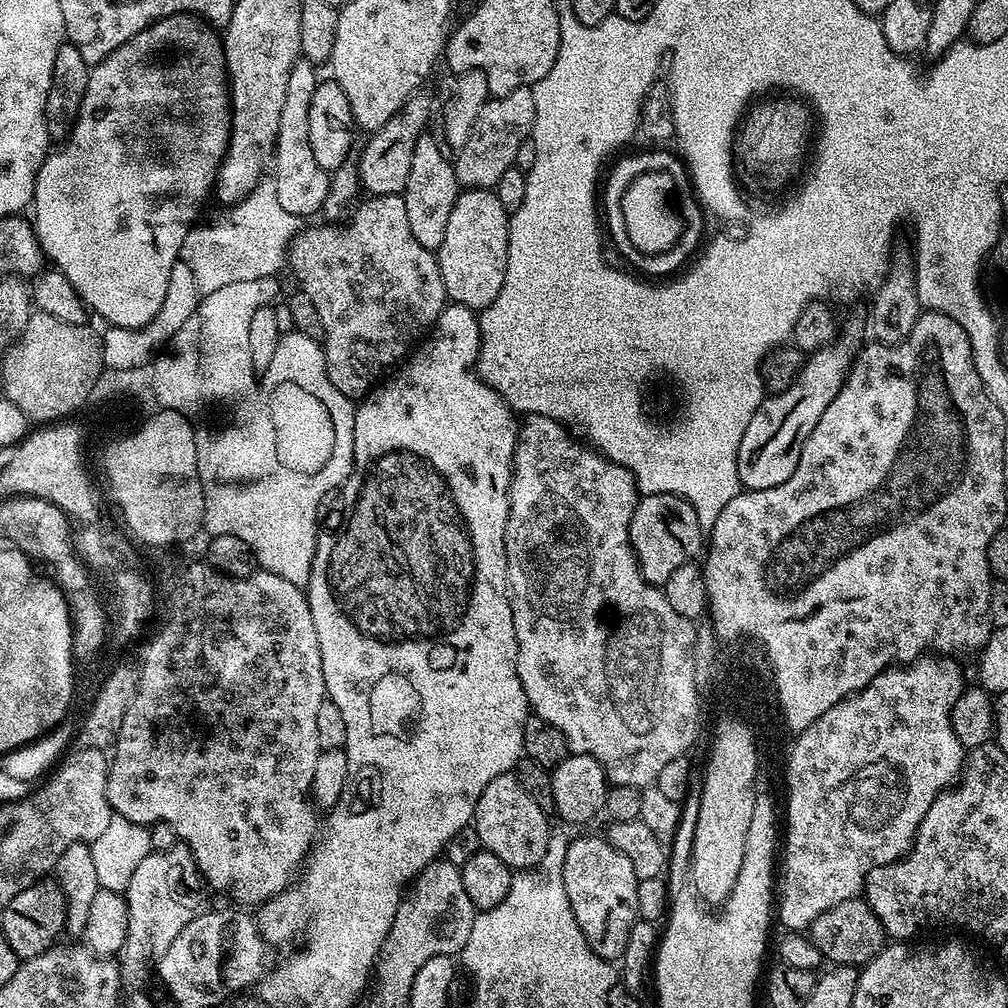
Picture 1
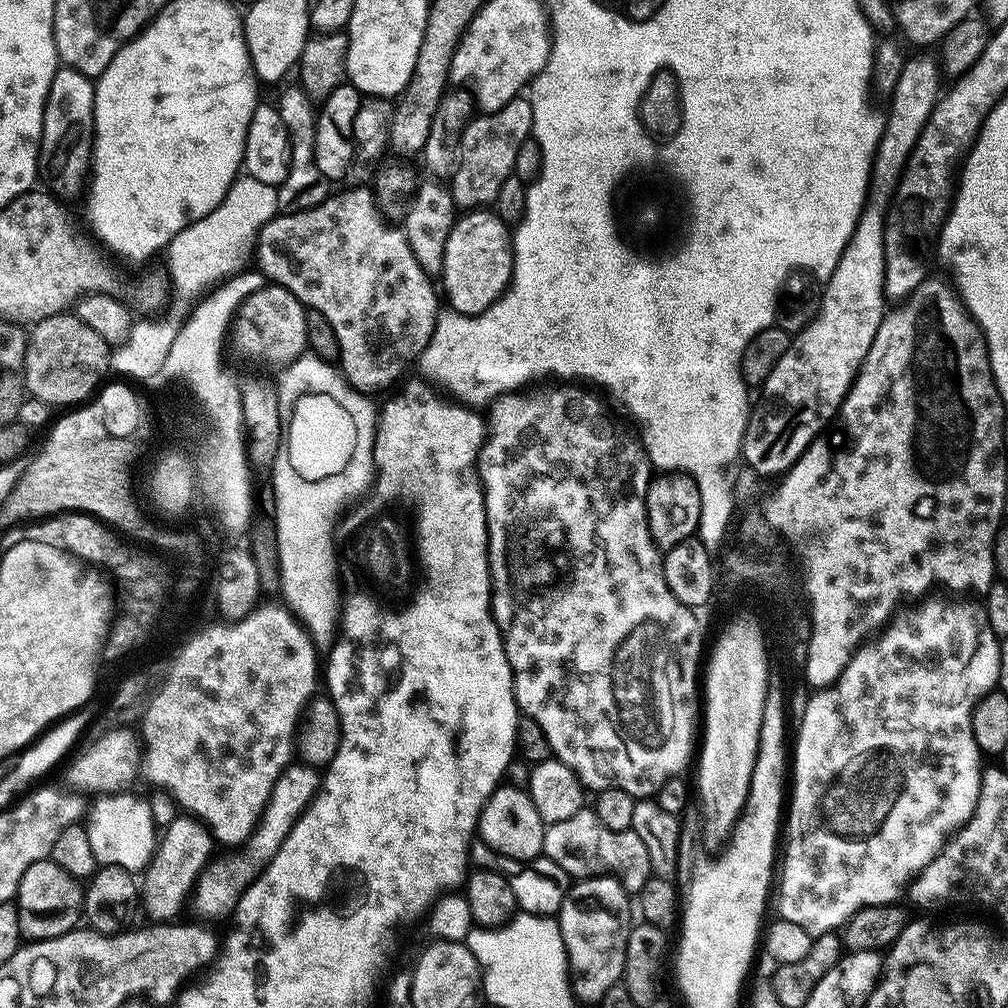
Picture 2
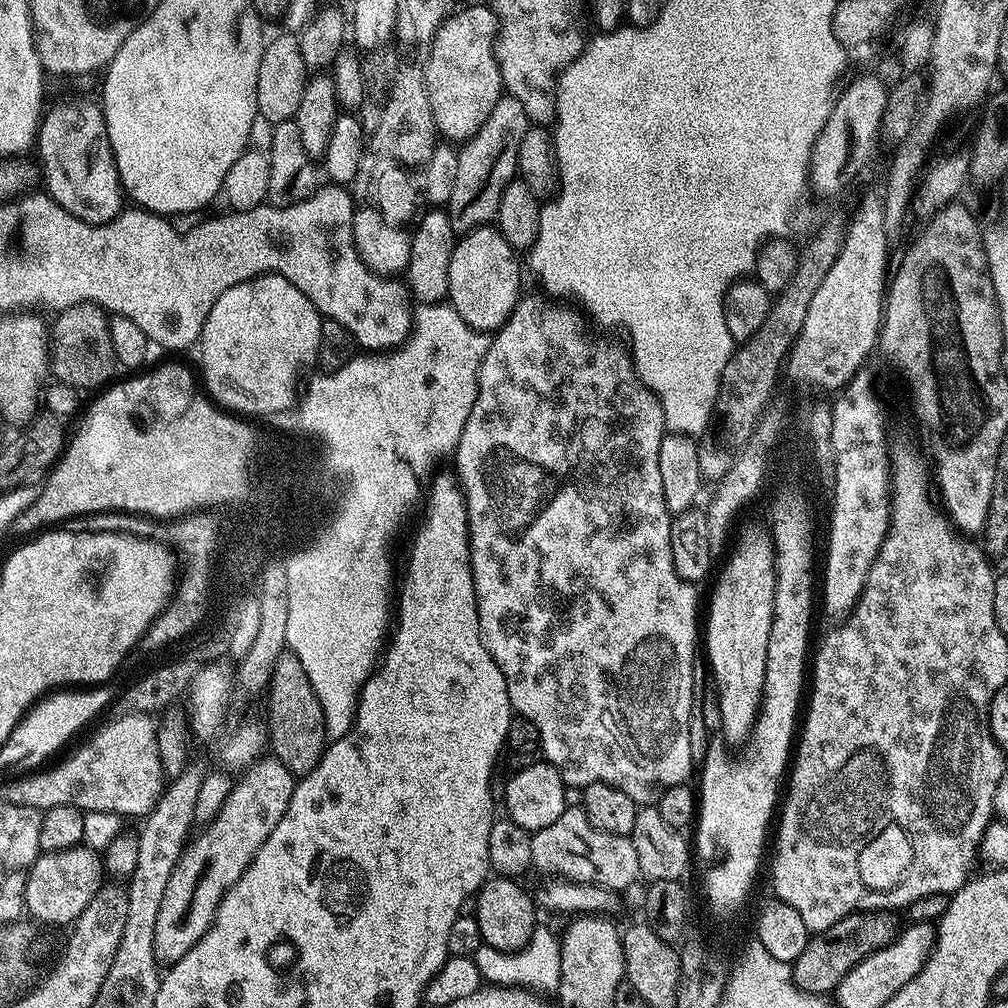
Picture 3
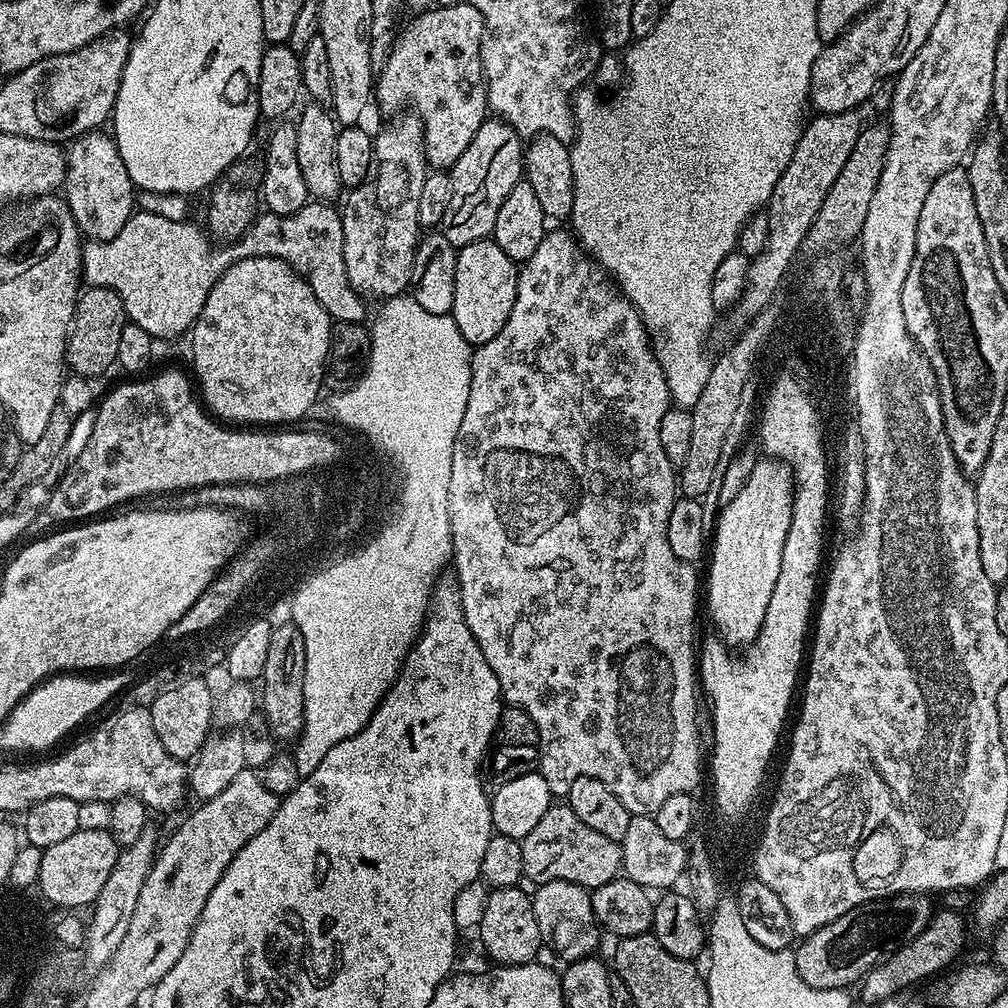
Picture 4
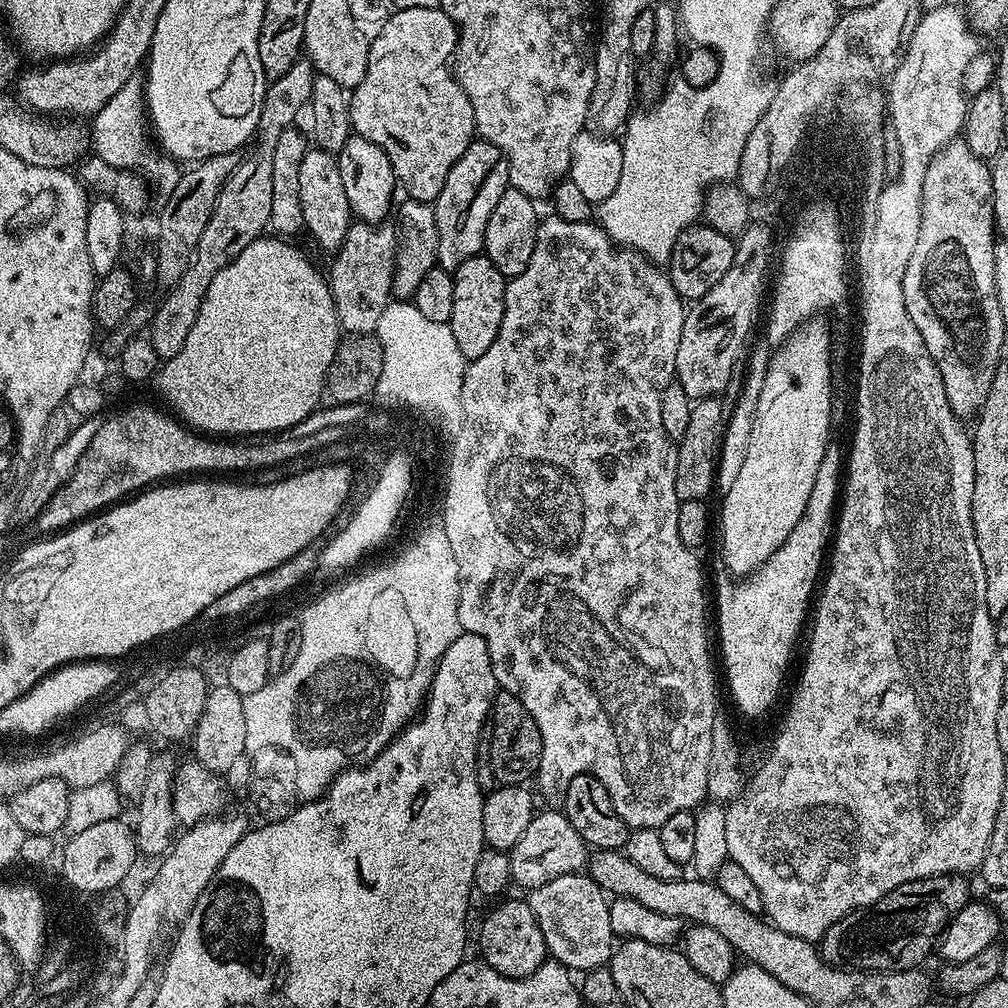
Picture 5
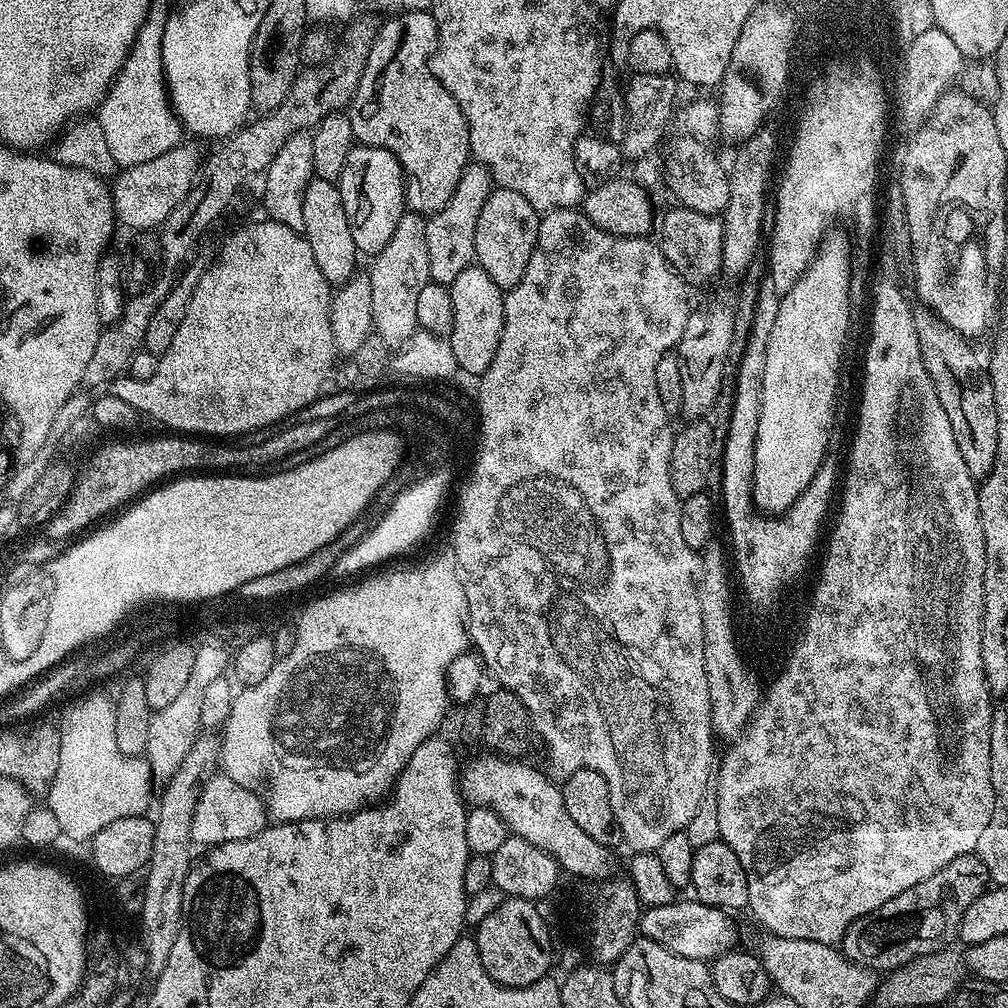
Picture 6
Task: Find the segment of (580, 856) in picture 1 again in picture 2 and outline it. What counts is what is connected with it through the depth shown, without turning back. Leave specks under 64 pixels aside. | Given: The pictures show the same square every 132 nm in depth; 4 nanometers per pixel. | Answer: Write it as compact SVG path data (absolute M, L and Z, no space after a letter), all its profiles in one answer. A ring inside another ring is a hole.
M590 876L587 878L580 878L571 885L570 891L564 904L561 906L558 919L560 922L560 933L564 939L566 946L566 954L568 955L568 971L570 973L570 983L572 985L572 995L578 1001L581 1000L584 1004L592 1004L592 1006L599 1005L600 999L606 994L606 990L610 990L610 986L621 983L624 974L624 963L626 962L626 942L628 941L628 934L634 927L634 919L632 920L632 912L634 916L634 908L628 905L630 894L626 891L617 880L606 876Z

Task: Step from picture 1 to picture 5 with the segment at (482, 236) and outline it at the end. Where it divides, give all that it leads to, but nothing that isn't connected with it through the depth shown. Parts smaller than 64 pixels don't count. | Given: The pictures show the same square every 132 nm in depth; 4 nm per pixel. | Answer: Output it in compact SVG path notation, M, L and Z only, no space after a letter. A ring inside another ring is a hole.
M483 254L474 258L466 258L462 266L458 266L452 277L454 282L454 314L450 325L454 334L454 342L458 342L458 350L465 361L477 360L490 346L494 346L494 338L498 338L498 330L504 317L504 299L506 278Z

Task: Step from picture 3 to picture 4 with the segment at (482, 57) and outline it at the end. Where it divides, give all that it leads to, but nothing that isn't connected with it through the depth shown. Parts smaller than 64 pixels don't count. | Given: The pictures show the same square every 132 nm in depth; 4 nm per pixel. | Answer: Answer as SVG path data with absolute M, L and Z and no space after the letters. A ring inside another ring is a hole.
M467 2L454 5L433 6L421 11L420 16L408 29L401 31L389 53L388 59L379 69L375 79L374 104L387 114L396 114L409 104L420 117L424 127L424 158L432 170L448 170L462 158L462 150L470 146L478 126L489 115L488 88L484 84L484 71L480 61L480 47L484 23L482 14Z

